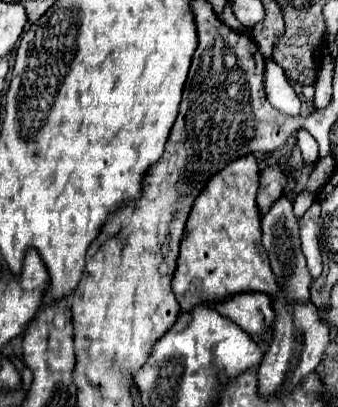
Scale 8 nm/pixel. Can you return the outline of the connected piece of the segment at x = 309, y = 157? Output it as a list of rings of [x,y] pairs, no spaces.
[[[298,129],[296,137],[298,137],[298,145],[300,145],[304,161],[306,163],[316,163],[316,159],[318,159],[318,143],[316,143],[316,139],[306,129]]]

